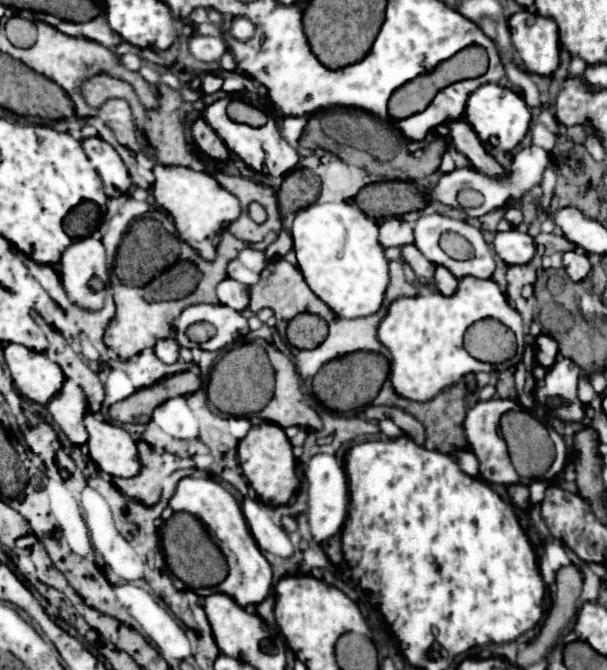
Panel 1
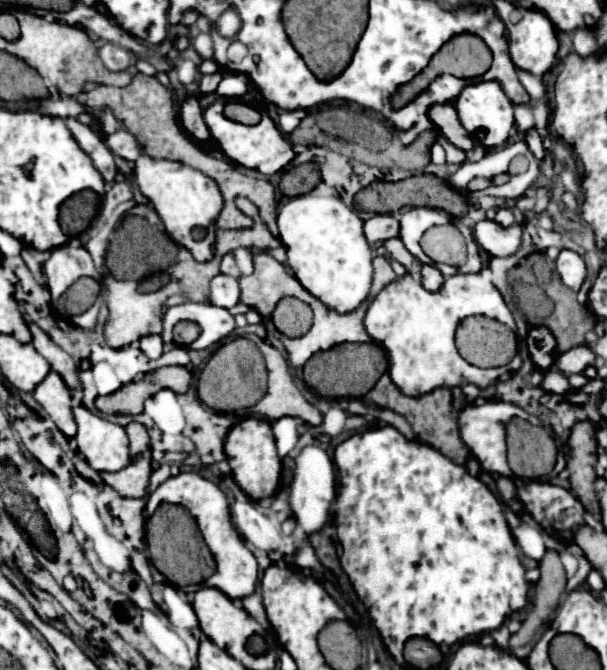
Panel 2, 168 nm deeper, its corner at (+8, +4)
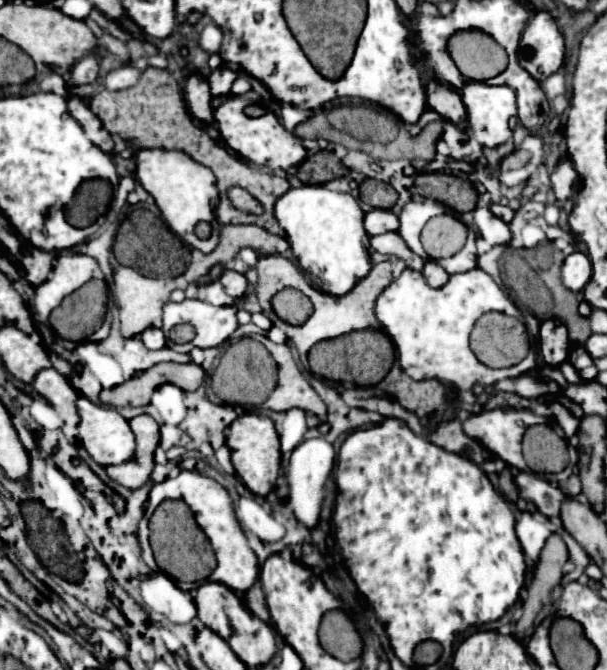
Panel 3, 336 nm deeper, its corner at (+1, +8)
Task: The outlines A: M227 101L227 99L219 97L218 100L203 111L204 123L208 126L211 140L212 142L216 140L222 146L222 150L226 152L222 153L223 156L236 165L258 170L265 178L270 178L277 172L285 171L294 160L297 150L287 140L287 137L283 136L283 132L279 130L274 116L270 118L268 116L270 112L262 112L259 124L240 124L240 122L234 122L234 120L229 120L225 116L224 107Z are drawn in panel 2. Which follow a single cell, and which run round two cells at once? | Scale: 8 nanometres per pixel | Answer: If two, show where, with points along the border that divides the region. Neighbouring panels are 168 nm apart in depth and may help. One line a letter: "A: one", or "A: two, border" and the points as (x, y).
A: one

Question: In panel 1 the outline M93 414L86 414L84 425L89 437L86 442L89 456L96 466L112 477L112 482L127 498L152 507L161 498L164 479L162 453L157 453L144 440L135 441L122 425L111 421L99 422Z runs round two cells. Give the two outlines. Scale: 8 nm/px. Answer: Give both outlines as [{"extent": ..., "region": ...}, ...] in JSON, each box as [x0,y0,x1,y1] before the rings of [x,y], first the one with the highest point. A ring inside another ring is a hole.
[{"extent":[84,414,141,478],"region":[[[86,414],[84,425],[89,437],[86,442],[89,456],[96,466],[111,477],[132,478],[141,469],[137,441],[122,425],[111,421],[99,422]]]},{"extent":[112,440,164,507],"region":[[[144,440],[137,441],[141,469],[132,478],[112,477],[112,482],[127,498],[152,507],[161,498],[164,479],[162,453],[157,453]]]}]

